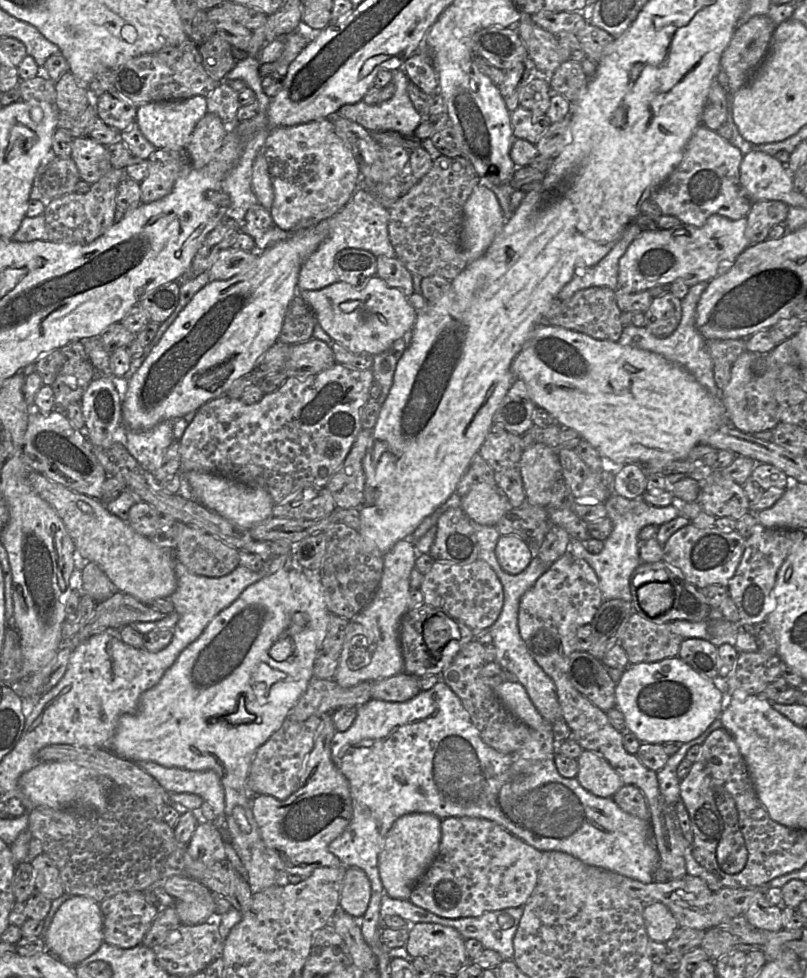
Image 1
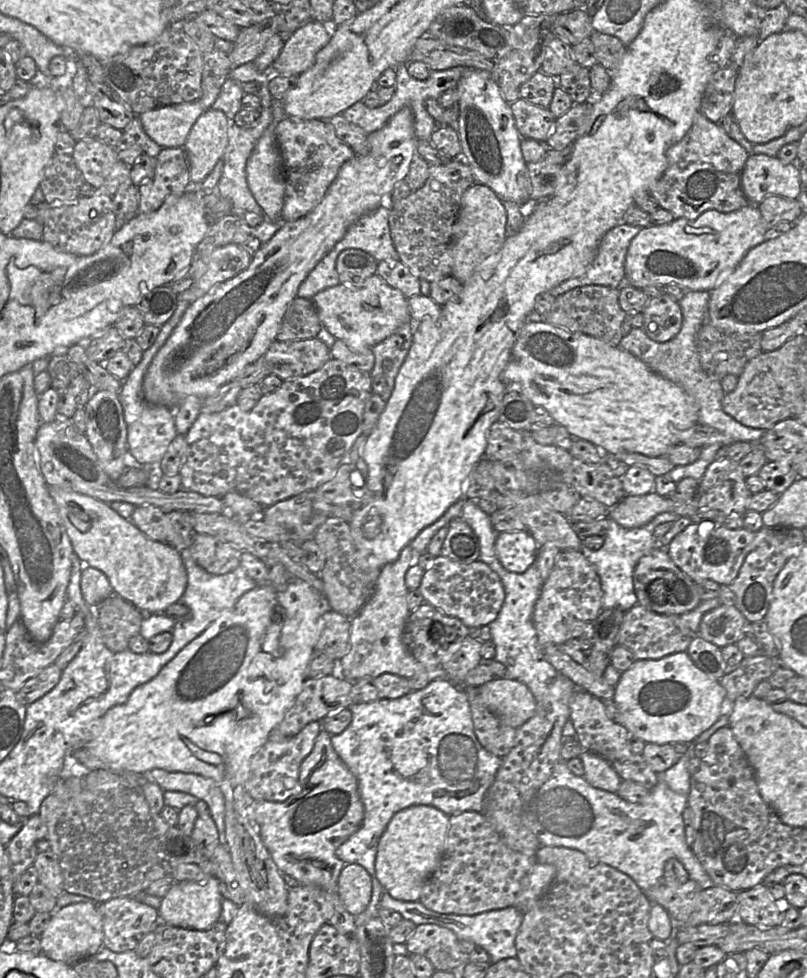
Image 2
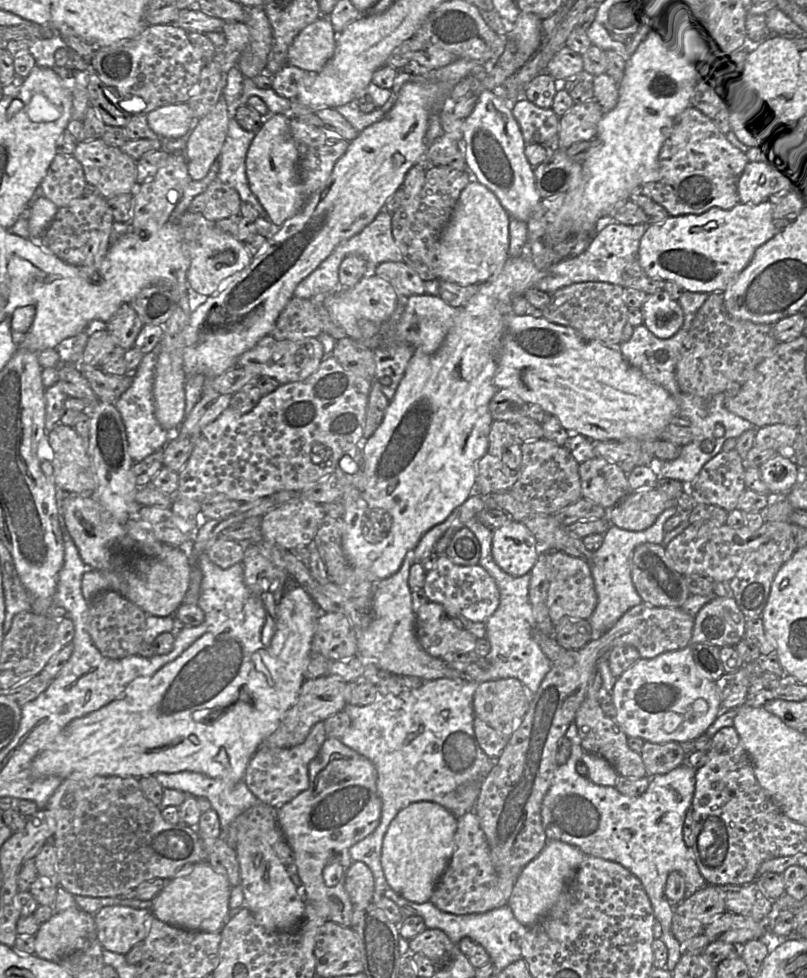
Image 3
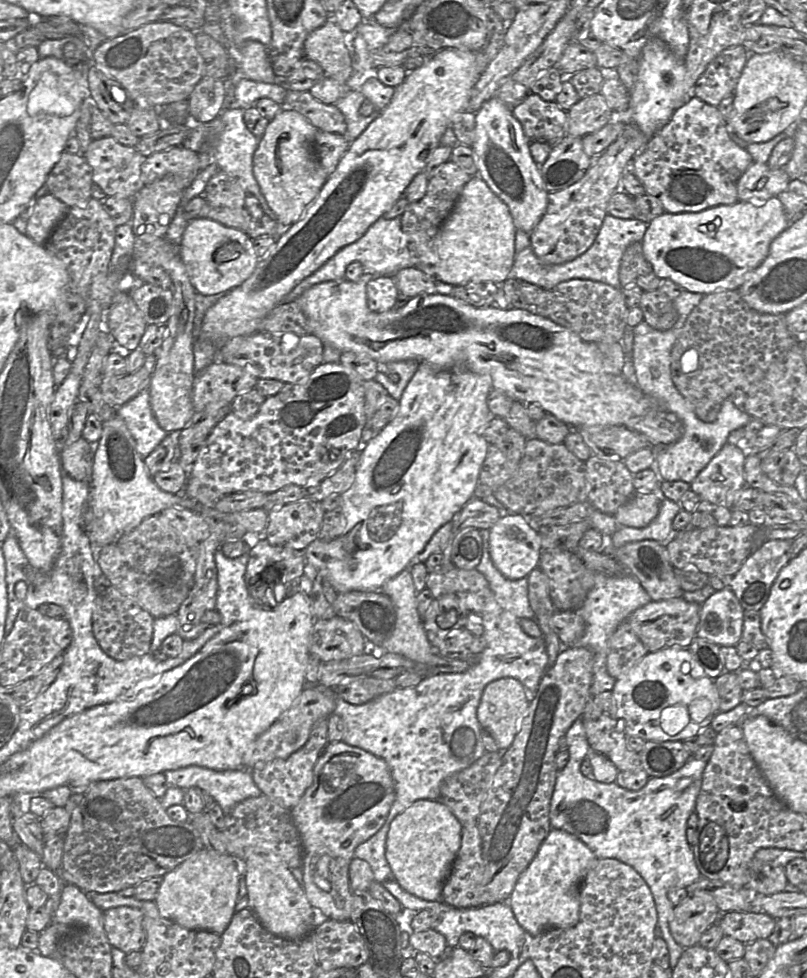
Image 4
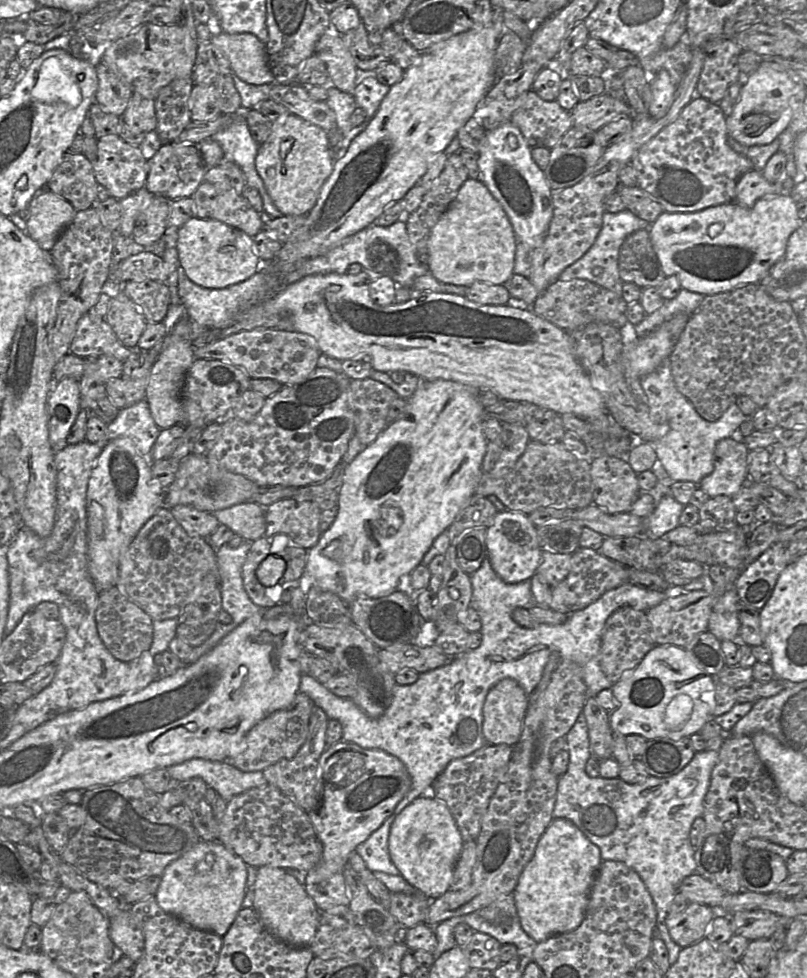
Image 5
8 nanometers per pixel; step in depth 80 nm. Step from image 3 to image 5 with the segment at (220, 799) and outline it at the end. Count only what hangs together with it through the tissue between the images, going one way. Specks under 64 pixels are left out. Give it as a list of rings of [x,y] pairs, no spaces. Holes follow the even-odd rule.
[[[193,758],[167,770],[173,780],[183,784],[194,777],[202,778],[227,803],[247,790],[268,785],[262,771],[244,772],[227,761]]]

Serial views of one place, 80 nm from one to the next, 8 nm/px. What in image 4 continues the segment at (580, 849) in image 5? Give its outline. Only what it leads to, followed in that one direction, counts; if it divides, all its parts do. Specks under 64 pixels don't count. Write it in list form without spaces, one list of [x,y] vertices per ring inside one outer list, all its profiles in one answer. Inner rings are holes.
[[[551,828],[535,857],[519,876],[507,901],[521,927],[536,936],[548,929],[575,926],[580,915],[580,885],[595,858],[581,840]]]

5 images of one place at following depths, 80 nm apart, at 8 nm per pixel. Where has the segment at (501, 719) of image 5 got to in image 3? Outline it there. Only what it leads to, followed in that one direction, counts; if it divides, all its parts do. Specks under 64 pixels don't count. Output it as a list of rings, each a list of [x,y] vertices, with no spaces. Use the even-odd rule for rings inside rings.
[[[516,678],[481,683],[474,694],[474,718],[477,717],[509,740],[530,705],[526,687]]]

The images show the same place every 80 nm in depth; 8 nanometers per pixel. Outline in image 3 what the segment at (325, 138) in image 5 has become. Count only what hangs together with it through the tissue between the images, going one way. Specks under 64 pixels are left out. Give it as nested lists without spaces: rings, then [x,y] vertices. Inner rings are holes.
[[[270,114],[252,141],[246,156],[246,175],[248,184],[260,204],[267,212],[267,218],[276,226],[302,210],[305,197],[298,181],[299,151],[290,131],[288,114]]]

